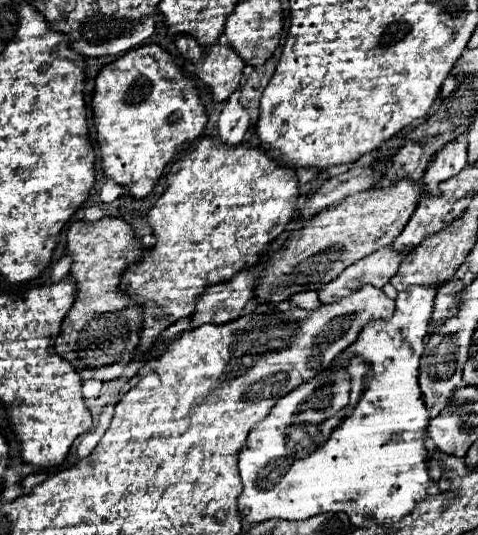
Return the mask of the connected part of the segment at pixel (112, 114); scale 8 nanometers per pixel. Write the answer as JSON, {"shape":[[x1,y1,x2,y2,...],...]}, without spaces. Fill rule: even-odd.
{"shape":[[144,44,134,48,112,64,104,66,96,78,92,108,98,132,96,140,102,150,104,174,120,186,128,186,134,198,146,198,154,190,158,178,164,174,164,168,172,162,176,146,198,138,208,122,206,106,200,104,196,80,184,72,182,60,176,60,158,44]]}

